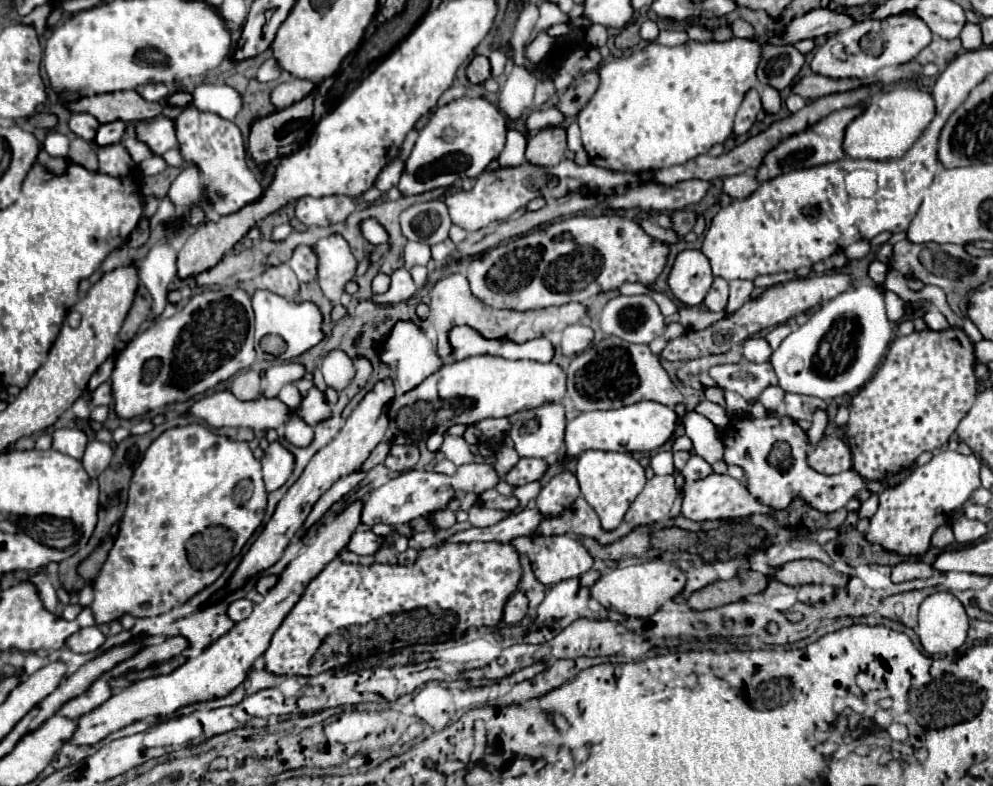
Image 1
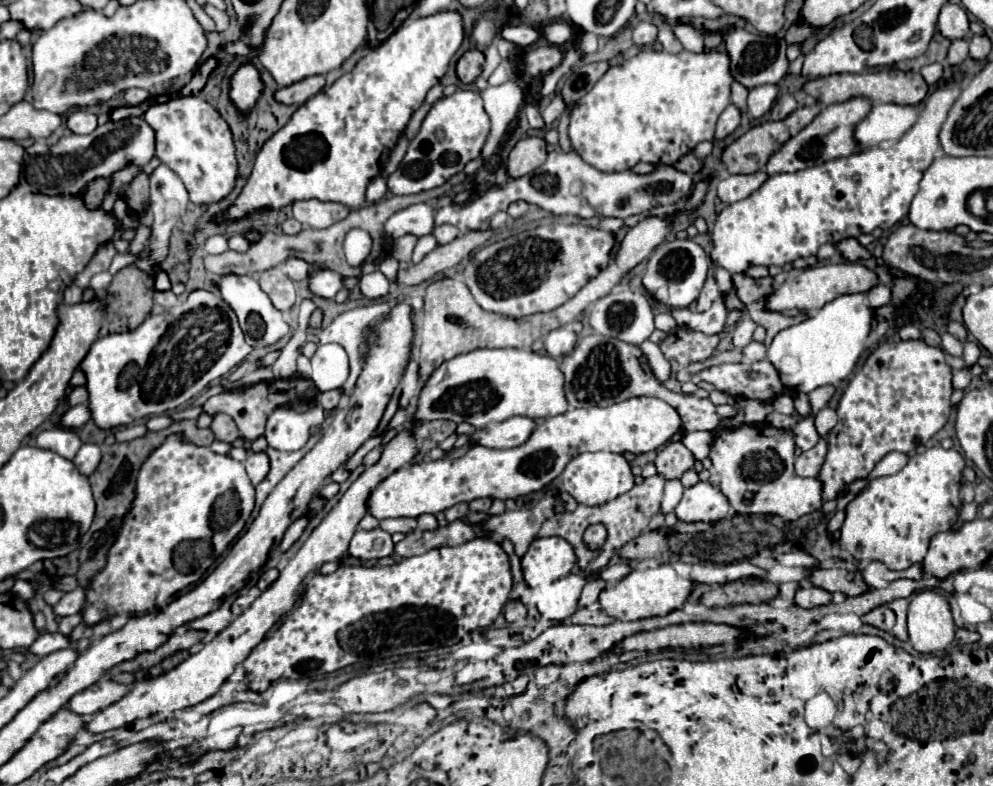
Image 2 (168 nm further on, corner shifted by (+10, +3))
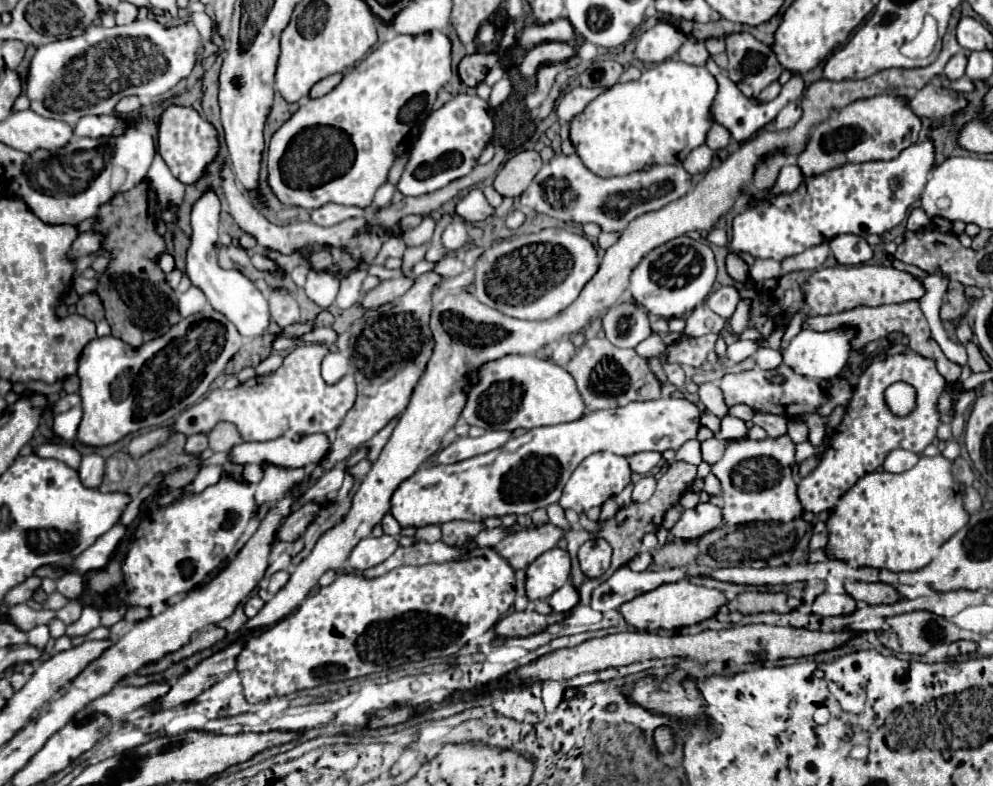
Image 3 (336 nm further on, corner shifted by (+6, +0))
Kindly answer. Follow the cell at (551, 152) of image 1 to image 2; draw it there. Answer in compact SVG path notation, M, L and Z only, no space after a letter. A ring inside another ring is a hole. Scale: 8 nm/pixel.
M522 138L510 152L506 162L506 176L520 178L536 170L546 160L546 142L542 138Z

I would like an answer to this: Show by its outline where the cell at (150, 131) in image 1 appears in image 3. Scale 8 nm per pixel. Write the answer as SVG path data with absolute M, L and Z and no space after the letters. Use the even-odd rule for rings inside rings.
M126 127L124 135L98 139L72 137L68 145L58 151L36 149L30 153L30 165L24 167L22 175L14 181L14 193L16 197L22 197L44 223L78 225L96 215L100 205L108 203L112 195L128 191L140 183L140 179L146 177L154 155L156 139L138 127ZM116 167L126 169L126 179L118 189L112 187L112 171Z

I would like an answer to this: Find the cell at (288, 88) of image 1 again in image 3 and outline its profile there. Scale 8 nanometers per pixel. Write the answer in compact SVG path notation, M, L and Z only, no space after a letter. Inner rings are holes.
M336 73L336 75L330 75L330 77L326 77L326 79L322 79L322 81L318 81L312 89L310 89L310 93L308 93L308 97L312 97L312 99L316 99L316 97L322 97L322 95L326 95L326 93L330 93L338 83L342 81L342 73Z

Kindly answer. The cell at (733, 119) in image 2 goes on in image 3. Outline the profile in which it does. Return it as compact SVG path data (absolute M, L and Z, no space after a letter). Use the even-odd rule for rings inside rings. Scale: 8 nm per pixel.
M714 123L708 131L706 145L716 151L716 149L724 149L728 145L728 141L730 141L730 131L726 127L722 127L720 123Z

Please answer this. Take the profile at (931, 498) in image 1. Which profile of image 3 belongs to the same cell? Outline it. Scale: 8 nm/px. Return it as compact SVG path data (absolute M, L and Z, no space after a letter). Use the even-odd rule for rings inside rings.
M944 455L920 457L920 461L900 475L886 471L868 473L840 503L828 519L828 555L852 567L878 567L888 571L918 571L928 565L940 543L948 541L968 523L964 493L952 477L952 461Z

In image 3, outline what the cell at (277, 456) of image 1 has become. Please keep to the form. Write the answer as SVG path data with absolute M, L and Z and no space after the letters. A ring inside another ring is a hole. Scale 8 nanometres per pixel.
M250 463L244 467L242 477L246 483L258 483L264 477L264 467L260 463Z

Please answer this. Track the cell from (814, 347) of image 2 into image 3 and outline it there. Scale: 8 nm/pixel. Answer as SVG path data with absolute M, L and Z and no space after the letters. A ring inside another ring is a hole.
M840 327L832 331L812 331L812 329L802 329L794 339L790 339L782 347L782 363L788 365L794 373L816 379L816 381L826 381L832 377L838 377L842 369L846 367L848 359L852 357L852 339L856 337L854 327Z

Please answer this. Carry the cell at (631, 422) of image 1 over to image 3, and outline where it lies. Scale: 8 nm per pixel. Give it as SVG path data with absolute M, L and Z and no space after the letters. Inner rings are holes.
M668 397L642 403L636 401L608 411L590 411L576 421L536 427L512 437L496 451L452 465L418 469L394 491L390 499L390 513L402 527L424 527L430 523L442 525L454 519L482 521L486 517L504 517L508 513L526 515L556 503L572 475L572 469L576 469L590 453L610 451L630 457L640 451L676 451L682 443L698 435L698 417L700 411L696 405L686 399Z

